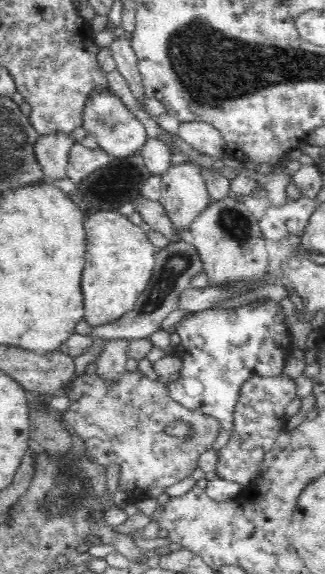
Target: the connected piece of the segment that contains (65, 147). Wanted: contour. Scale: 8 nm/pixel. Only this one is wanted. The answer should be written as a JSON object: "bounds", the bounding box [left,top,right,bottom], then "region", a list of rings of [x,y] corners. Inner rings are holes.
{"bounds":[34,133,74,182],"region":[[[62,133],[39,138],[36,141],[34,155],[38,167],[44,173],[44,180],[53,182],[68,178],[69,150],[74,142],[70,135],[62,135]]]}

